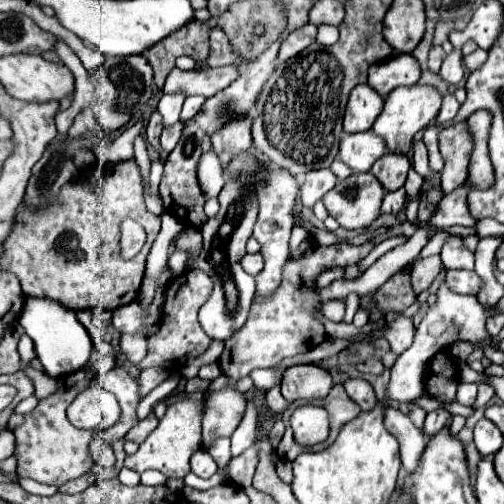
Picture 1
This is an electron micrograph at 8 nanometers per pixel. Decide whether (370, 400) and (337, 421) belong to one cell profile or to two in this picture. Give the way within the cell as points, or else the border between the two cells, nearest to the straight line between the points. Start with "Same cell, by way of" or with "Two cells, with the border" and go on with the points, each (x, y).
Two cells, with the border (341, 381), (343, 383), (343, 387), (346, 389), (347, 395), (350, 396), (350, 398), (354, 400), (354, 402), (357, 402), (360, 405), (361, 411)

